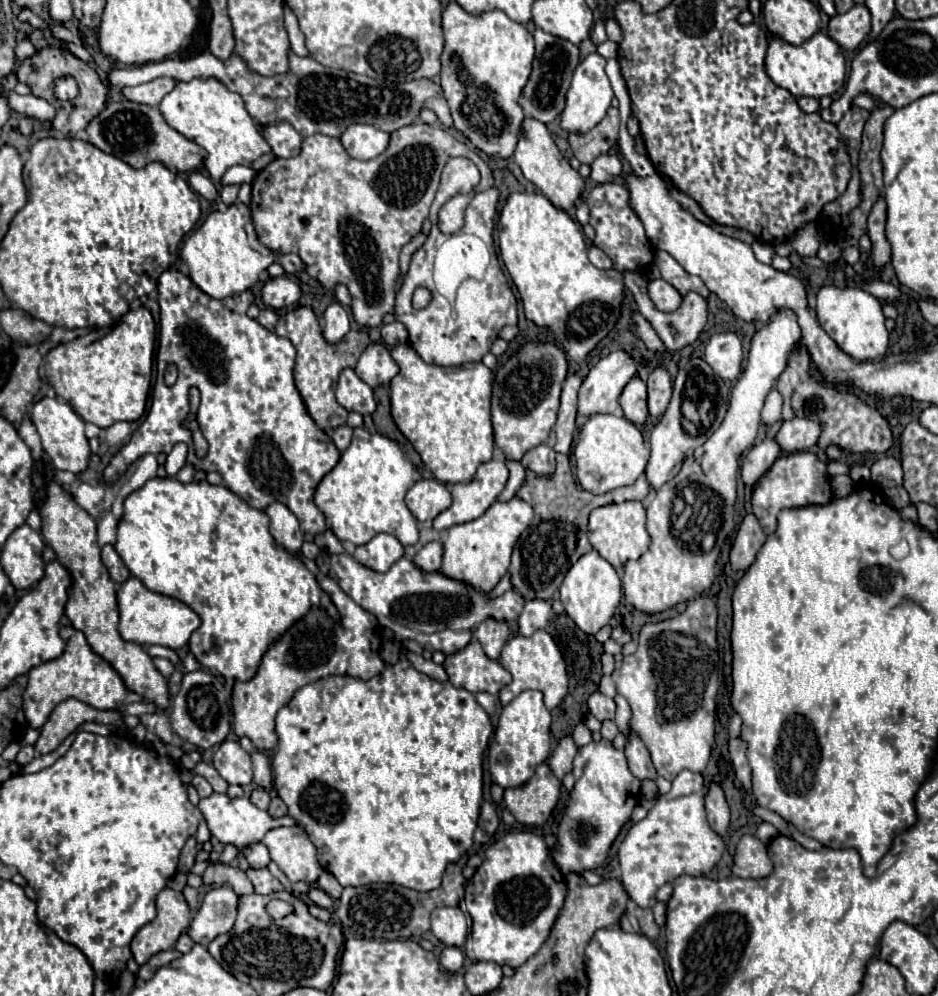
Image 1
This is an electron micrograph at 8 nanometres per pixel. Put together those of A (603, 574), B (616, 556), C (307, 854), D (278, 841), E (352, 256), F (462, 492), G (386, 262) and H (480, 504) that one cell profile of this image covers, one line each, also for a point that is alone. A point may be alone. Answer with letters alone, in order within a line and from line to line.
A
B
C D
E G
F H

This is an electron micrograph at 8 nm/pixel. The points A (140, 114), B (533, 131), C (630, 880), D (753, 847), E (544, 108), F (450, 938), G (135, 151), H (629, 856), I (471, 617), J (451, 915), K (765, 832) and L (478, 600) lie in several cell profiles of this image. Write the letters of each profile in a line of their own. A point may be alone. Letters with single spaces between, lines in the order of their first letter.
A G
B
C H
D
E
F J
I L
K

